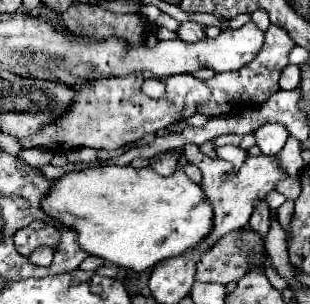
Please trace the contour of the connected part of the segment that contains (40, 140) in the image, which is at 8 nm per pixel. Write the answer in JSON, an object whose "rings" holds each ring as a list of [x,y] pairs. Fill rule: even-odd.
{"rings":[[[270,24],[266,30],[266,42],[262,52],[246,64],[246,68],[238,72],[222,72],[210,80],[200,80],[194,74],[178,74],[166,76],[166,94],[160,100],[152,100],[142,94],[140,84],[150,78],[150,72],[132,72],[130,76],[114,76],[114,78],[96,78],[88,84],[74,84],[76,90],[74,100],[70,102],[70,110],[62,120],[54,120],[46,128],[40,128],[34,136],[26,136],[26,140],[18,140],[22,148],[40,148],[56,152],[56,146],[62,150],[74,148],[102,148],[116,150],[132,144],[134,138],[142,138],[144,134],[158,132],[164,124],[174,124],[186,120],[194,114],[204,116],[228,116],[240,112],[248,104],[262,104],[274,92],[280,90],[278,78],[282,68],[288,64],[288,52],[292,50],[294,40],[286,28],[278,28],[278,24]]]}

